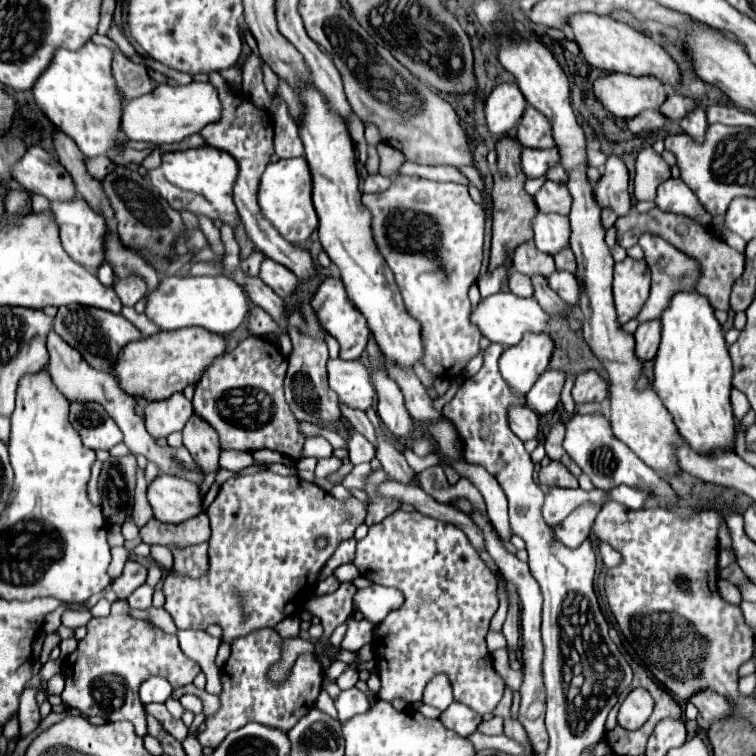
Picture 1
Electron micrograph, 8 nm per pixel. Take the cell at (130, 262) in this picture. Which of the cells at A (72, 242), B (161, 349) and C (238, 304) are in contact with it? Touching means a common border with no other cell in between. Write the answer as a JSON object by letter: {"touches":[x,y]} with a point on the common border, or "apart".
{"A":{"touches":[103,243]},"B":"apart","C":{"touches":[156,288]}}

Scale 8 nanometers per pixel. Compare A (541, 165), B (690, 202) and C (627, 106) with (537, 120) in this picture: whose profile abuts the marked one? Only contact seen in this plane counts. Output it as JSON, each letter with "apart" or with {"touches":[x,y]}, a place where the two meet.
{"A":{"touches":[539,148]},"B":"apart","C":"apart"}

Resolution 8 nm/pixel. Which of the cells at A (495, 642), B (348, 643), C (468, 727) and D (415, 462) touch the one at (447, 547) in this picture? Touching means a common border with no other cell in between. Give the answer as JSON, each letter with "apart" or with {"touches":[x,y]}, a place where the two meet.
{"A":{"touches":[485,642]},"B":{"touches":[371,634]},"C":{"touches":[469,707]},"D":"apart"}

